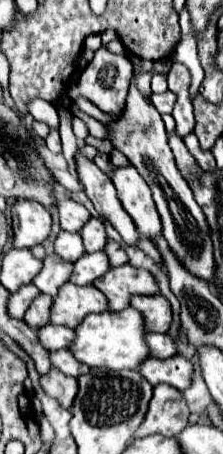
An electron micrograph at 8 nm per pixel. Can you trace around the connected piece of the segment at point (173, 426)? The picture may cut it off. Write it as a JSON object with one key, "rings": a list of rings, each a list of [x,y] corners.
{"rings":[[[157,385],[153,389],[147,417],[135,437],[145,437],[153,433],[159,433],[163,437],[175,437],[187,427],[187,417],[189,409],[181,391],[171,385]]]}

